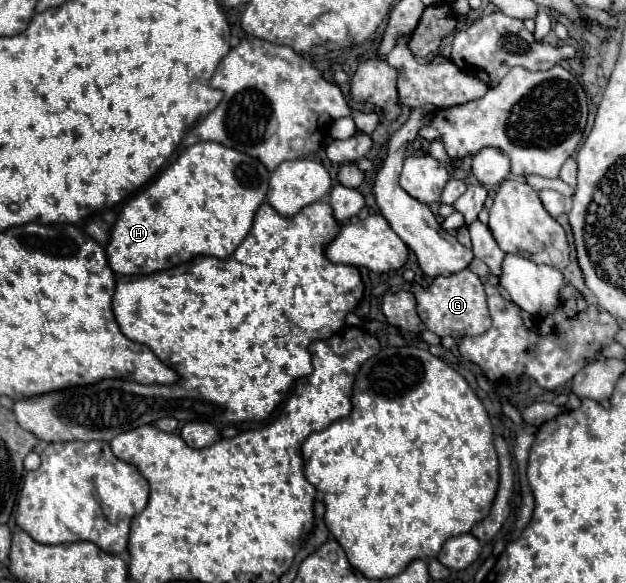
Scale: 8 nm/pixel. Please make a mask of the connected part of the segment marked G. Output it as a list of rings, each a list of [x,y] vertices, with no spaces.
[[[463,269],[461,273],[451,273],[449,277],[435,277],[429,287],[421,287],[419,283],[411,283],[411,293],[417,299],[417,313],[425,327],[439,337],[451,335],[453,339],[461,339],[465,335],[481,335],[491,327],[491,315],[485,301],[485,289],[481,279]]]

